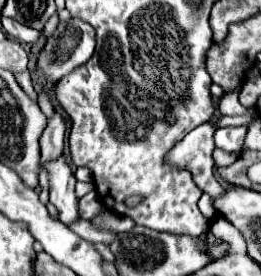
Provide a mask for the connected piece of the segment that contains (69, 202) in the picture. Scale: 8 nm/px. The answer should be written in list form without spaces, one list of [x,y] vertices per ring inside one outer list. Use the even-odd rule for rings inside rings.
[[[63,156],[55,162],[45,164],[49,172],[49,182],[51,182],[51,192],[49,192],[49,202],[59,210],[59,220],[63,224],[73,224],[77,222],[79,216],[79,198],[75,196],[75,176],[71,168],[65,164]]]

